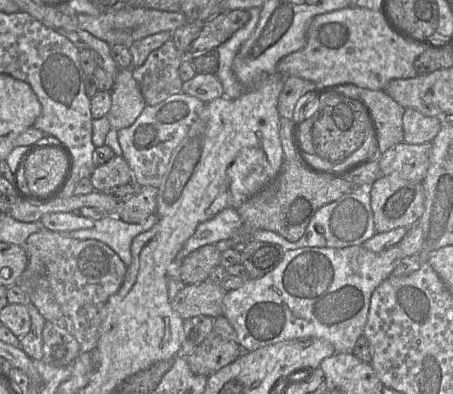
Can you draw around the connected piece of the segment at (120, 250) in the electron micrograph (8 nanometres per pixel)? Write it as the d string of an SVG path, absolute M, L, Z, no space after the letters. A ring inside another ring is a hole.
M109 214L95 221L92 228L61 231L61 236L74 239L96 239L114 250L125 265L132 262L131 243L134 237L151 229L157 222L156 214L140 223L126 223L115 215Z

